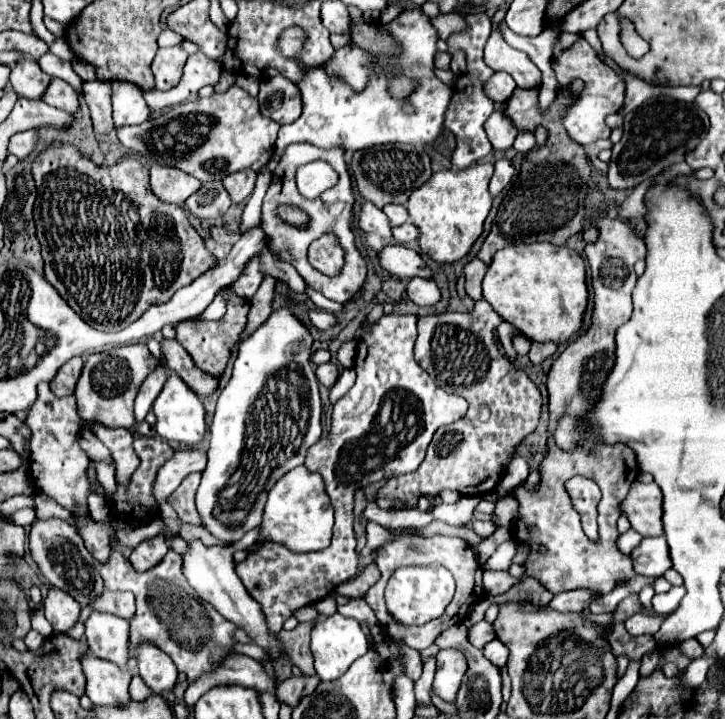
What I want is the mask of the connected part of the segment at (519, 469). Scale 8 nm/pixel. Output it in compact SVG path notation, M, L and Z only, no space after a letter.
M513 457L511 463L507 465L505 475L501 477L499 485L501 485L503 489L507 489L507 491L513 491L519 483L525 483L527 475L529 475L529 465L527 465L527 461L525 461L523 457Z

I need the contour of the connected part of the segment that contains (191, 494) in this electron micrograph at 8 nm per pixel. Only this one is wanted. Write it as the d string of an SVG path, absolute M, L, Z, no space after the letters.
M193 473L193 475L185 477L185 481L181 481L181 485L171 495L171 505L183 523L201 527L201 519L199 519L199 513L195 507L195 493L197 493L199 481L201 481L201 473Z

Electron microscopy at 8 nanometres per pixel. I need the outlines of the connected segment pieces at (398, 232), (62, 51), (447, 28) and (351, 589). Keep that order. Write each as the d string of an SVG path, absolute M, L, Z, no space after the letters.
M407 221L405 225L393 227L393 239L395 239L397 243L401 243L401 245L411 243L411 241L415 241L417 237L419 237L419 231L417 231L417 227L415 227L411 221Z
M57 39L49 49L51 49L51 53L55 53L61 59L67 59L67 61L73 59L73 53L71 53L71 49L69 49L69 45L67 45L65 39Z
M456 13L439 14L431 18L431 22L435 25L437 31L439 31L440 38L445 42L448 41L453 32L459 33L459 31L465 29L465 19Z
M371 563L371 565L367 565L359 575L355 575L353 579L349 579L349 581L345 581L345 583L341 583L337 589L335 589L335 593L337 595L345 595L345 597L349 597L349 599L357 599L357 597L363 597L367 591L369 591L369 587L379 579L379 569L377 569L377 565L375 563Z

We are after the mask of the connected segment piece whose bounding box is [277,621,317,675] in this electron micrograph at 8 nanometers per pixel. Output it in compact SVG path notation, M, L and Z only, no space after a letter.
M317 621L299 623L293 631L281 631L277 633L281 637L281 645L285 645L287 657L291 657L291 663L299 667L301 673L315 675L313 671L313 655L309 649L309 633Z

